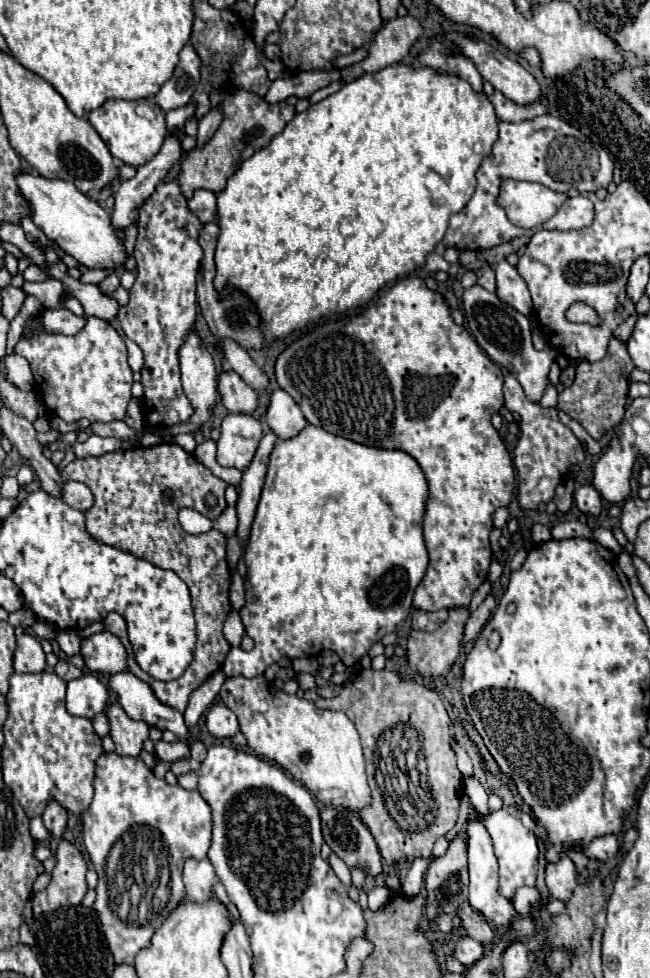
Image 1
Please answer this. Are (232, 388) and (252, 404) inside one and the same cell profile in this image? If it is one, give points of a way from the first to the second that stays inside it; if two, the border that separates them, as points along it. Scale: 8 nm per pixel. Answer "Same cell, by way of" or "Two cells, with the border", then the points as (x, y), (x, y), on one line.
Same cell, by way of (244, 393)

